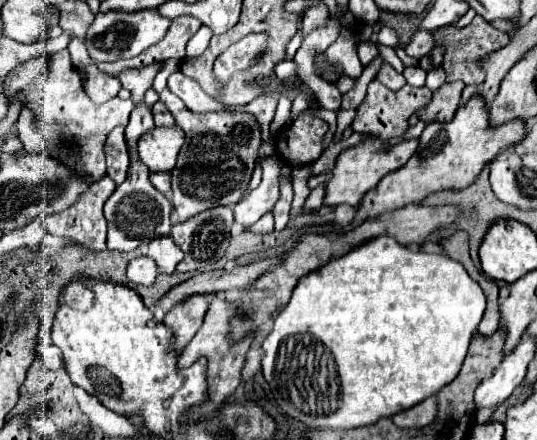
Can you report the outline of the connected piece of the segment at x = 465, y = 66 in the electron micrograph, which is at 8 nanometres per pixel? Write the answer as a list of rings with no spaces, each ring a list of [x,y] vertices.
[[[476,16],[468,26],[456,28],[456,26],[442,26],[432,32],[436,46],[444,46],[444,60],[442,68],[446,72],[446,81],[462,80],[464,84],[482,84],[482,70],[478,66],[478,58],[482,54],[488,54],[490,50],[500,50],[510,42],[510,36],[502,30],[496,30],[490,26],[482,16]]]

